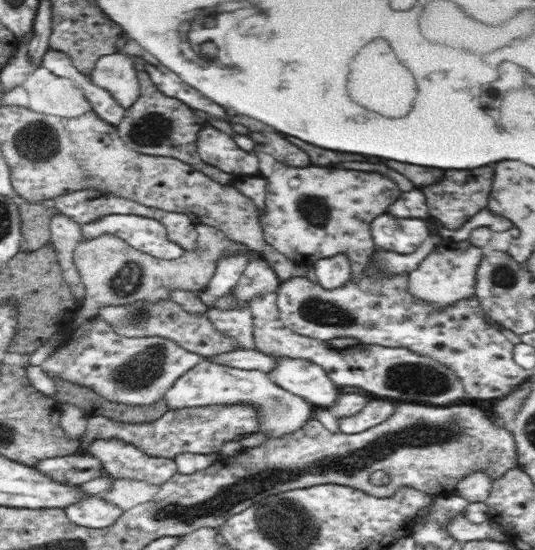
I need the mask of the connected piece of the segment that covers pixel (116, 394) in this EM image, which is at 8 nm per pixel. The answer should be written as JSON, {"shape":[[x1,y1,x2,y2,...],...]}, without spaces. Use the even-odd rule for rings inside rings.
{"shape":[[95,316,95,318,89,318,87,322,83,322,71,334,69,342,59,346,41,364,41,368,51,380,61,378,63,382,69,382,75,386,85,386,109,402,127,404,127,406,153,406,155,402,163,400,163,396,173,388,173,384,183,374,193,370,201,360,203,360,201,354,193,354,173,340,163,340,163,338,153,338,153,336,151,338,121,338,121,336,117,336,117,332,113,332,111,324,107,324,105,320,99,320]]}

